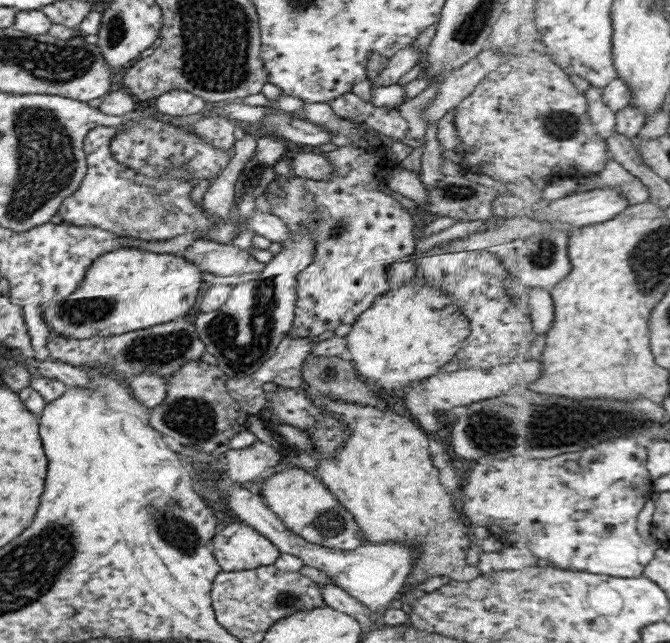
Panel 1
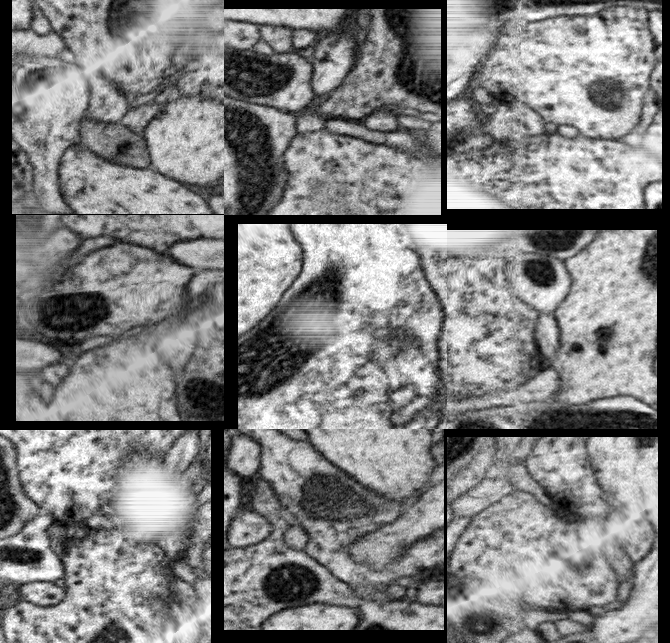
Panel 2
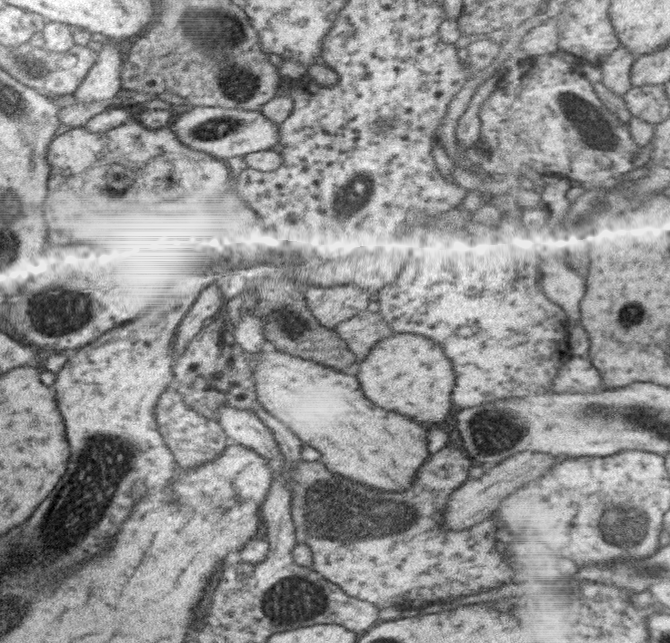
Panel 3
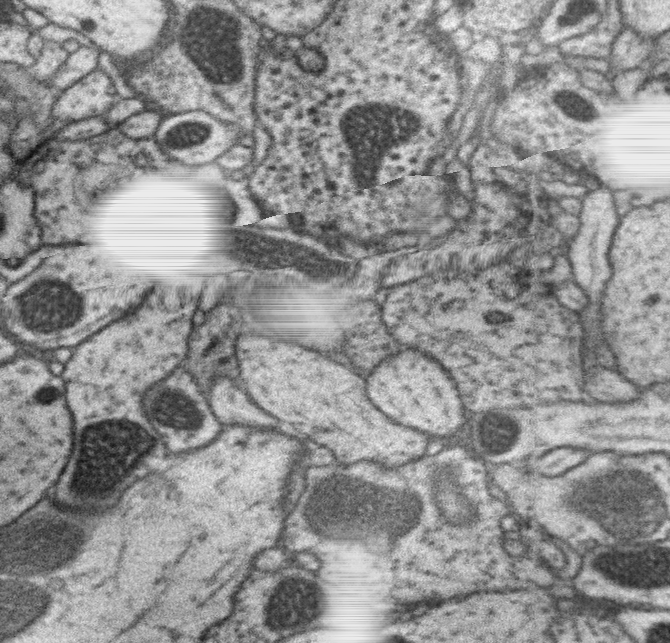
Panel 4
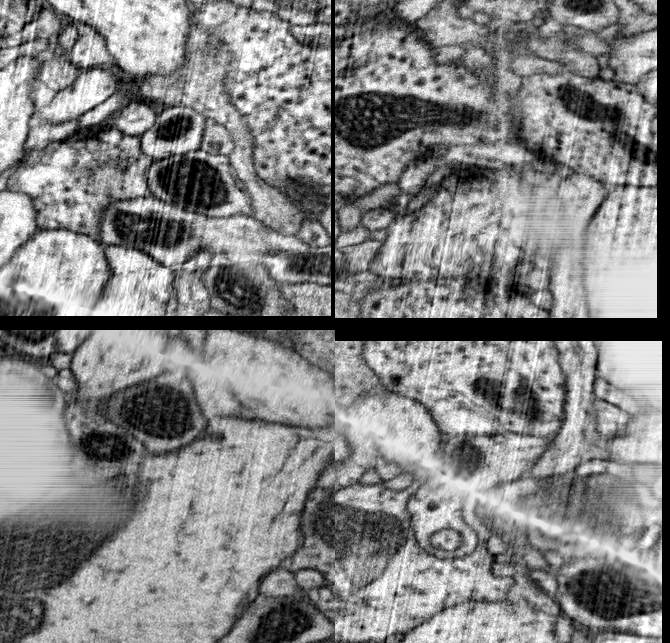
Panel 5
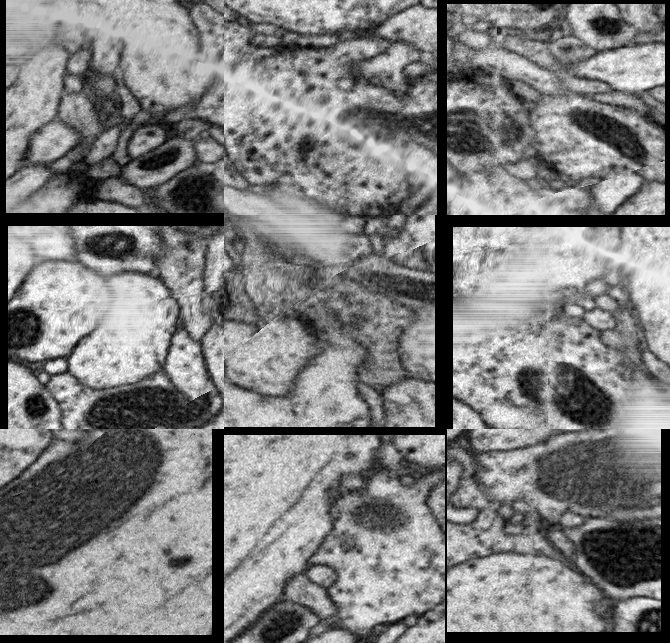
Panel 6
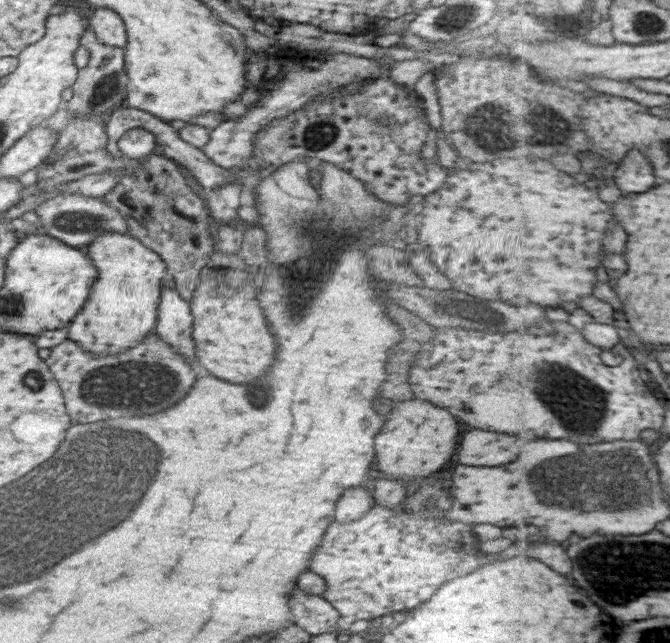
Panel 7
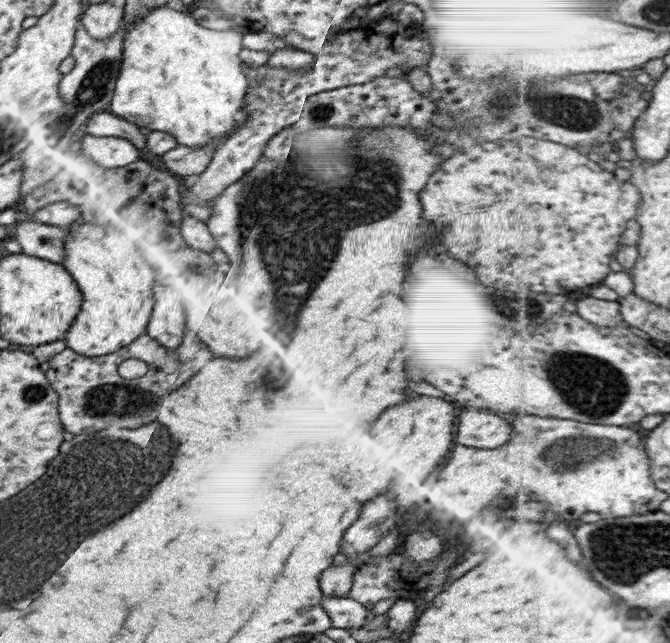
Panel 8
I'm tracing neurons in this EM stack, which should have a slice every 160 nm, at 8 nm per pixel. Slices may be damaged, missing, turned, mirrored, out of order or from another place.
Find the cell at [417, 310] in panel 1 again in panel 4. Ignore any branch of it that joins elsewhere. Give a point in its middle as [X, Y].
[409, 389]

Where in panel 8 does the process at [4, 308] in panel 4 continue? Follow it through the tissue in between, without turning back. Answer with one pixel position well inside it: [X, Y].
[36, 300]

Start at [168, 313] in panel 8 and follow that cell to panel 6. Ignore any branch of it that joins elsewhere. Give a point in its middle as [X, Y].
[184, 363]

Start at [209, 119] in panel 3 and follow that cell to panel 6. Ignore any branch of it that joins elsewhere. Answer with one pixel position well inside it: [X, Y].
[161, 164]

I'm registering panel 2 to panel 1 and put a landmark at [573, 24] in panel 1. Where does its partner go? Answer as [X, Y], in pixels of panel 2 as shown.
[553, 464]

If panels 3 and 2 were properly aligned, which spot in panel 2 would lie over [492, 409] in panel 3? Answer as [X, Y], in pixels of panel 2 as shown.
[478, 422]

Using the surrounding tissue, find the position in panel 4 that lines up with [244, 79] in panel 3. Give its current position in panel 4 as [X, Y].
[240, 80]

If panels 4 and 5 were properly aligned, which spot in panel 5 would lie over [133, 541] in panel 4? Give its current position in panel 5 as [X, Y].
[128, 553]

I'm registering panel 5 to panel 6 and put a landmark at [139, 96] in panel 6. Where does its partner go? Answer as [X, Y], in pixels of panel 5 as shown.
[129, 79]

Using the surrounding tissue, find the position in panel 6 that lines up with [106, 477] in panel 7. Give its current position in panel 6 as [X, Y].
[114, 464]

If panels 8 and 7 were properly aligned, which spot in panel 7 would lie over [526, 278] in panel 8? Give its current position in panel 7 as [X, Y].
[525, 298]

